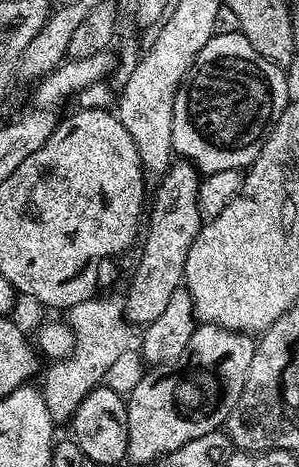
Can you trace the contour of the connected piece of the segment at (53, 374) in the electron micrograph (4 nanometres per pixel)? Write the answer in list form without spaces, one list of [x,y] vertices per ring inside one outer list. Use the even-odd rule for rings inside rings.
[[[120,293],[72,304],[65,312],[65,324],[72,331],[75,341],[72,352],[49,364],[51,366],[44,375],[44,383],[40,385],[43,401],[55,424],[71,420],[85,395],[103,382],[106,371],[131,346],[132,329],[124,316],[125,307],[126,295]]]

